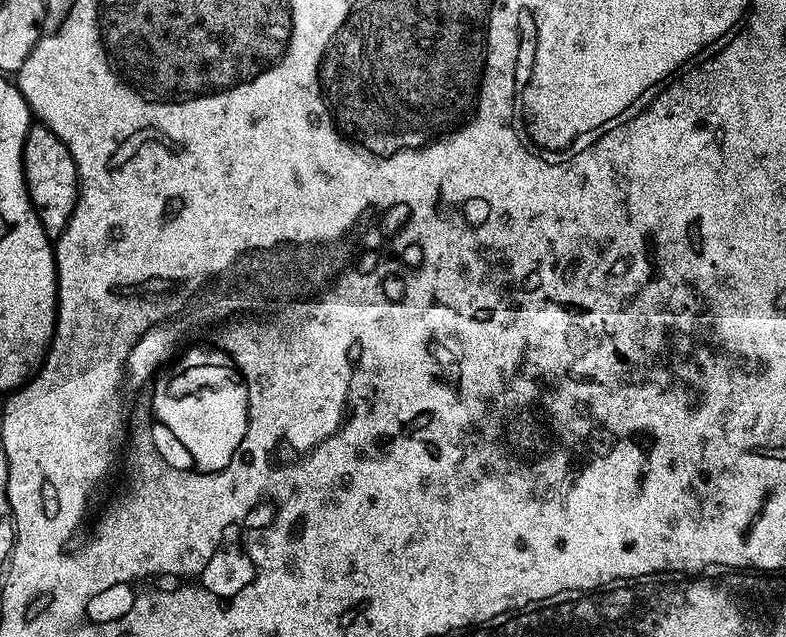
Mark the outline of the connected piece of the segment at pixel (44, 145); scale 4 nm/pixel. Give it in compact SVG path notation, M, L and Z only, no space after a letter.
M39 122L29 127L28 137L24 140L24 184L28 188L28 196L32 199L32 208L38 222L42 222L42 230L50 238L59 238L74 214L76 200L80 197L80 180L76 177L76 163L70 150L66 150L64 143L45 124Z

